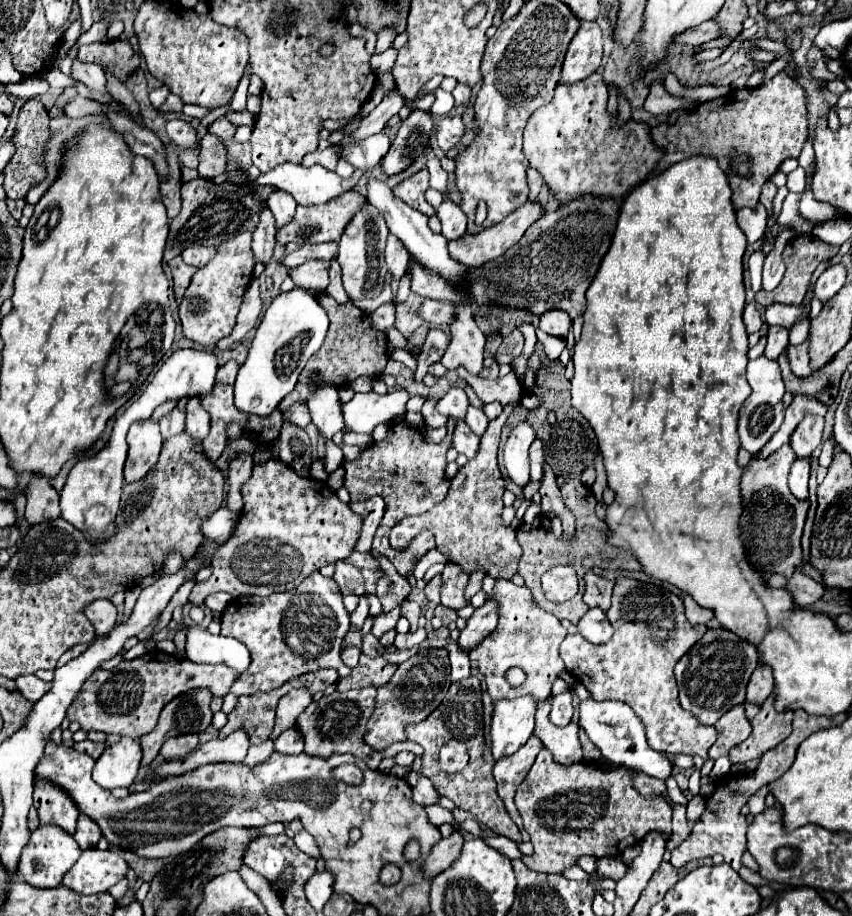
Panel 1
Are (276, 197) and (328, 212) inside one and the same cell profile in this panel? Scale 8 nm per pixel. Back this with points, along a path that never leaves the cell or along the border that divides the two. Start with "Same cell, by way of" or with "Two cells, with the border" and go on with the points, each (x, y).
Two cells, with the border (278, 228), (284, 227), (285, 225), (287, 225), (287, 223), (290, 223), (293, 220), (298, 204)

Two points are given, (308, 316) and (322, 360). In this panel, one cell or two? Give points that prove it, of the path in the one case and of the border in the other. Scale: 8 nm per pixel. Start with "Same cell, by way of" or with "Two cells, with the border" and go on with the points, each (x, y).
Two cells, with the border (279, 409), (283, 399), (293, 392), (299, 375), (303, 372), (307, 361), (321, 348), (326, 337)

